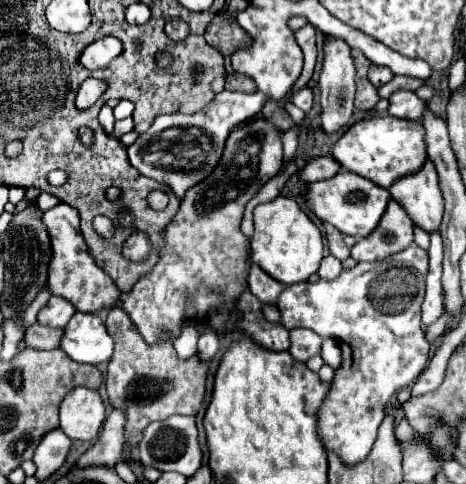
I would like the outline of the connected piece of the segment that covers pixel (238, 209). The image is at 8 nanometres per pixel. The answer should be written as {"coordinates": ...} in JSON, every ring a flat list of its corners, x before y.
{"coordinates":[[260,116,260,118,254,118,254,120,242,124,240,128,236,128,230,134,230,138,226,142,226,150,224,150,222,160,216,166,216,170,206,180,202,180,200,184,196,184,194,188,190,188,186,192,186,198,182,200,178,214,164,230,166,246,162,248,160,262,154,266,154,270,150,274,140,278,138,284,130,292,122,294,122,302,124,302,122,308,128,312,128,316,138,326,140,334,144,336,144,340,148,344,154,344,158,340,162,328,170,330,172,338,178,338,180,326,184,320,198,320,198,330,202,332,206,328,206,324,204,324,206,316,214,308,230,310,230,314,232,314,230,328,232,328,232,324,236,320,236,302,238,302,238,296,248,286,246,276,248,276,248,268,250,268,250,264,246,262,246,250,248,250,250,242,240,232,242,212,244,212,246,202,272,176,276,176,276,172,280,170,280,162,282,162,280,130,274,128,270,122,266,122]]}

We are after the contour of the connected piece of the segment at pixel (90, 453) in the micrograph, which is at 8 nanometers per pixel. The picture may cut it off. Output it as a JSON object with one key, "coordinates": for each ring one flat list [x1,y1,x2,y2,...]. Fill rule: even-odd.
{"coordinates":[[112,410,106,418,100,438,92,444,78,460,76,468,86,466,104,466,114,468,122,460,122,444,124,444,124,412]]}

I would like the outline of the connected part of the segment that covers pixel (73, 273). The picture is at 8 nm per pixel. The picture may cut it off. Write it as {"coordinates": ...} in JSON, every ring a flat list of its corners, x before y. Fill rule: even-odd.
{"coordinates":[[58,204,50,210,46,210,42,220,44,220,50,240,52,240,52,260,50,260,50,278,48,278,48,286,50,286,52,294,64,296,80,312,100,312,104,308,112,308,118,302,122,292,96,266,96,262,88,254,86,242,82,240,82,232,80,232,78,212,74,212,74,208,70,208,68,204]]}

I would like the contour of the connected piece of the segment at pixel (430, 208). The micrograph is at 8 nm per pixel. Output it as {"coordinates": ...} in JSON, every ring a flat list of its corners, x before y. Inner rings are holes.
{"coordinates":[[430,160,422,166,420,172,396,180,388,188,388,192,390,192,392,200,398,200,398,204,408,212,410,220,414,222,414,226,426,230,428,234,438,232,440,222,442,222,442,212,444,212,444,200,442,200,442,192,440,192,440,186,438,186,438,174,436,174,434,164]]}

